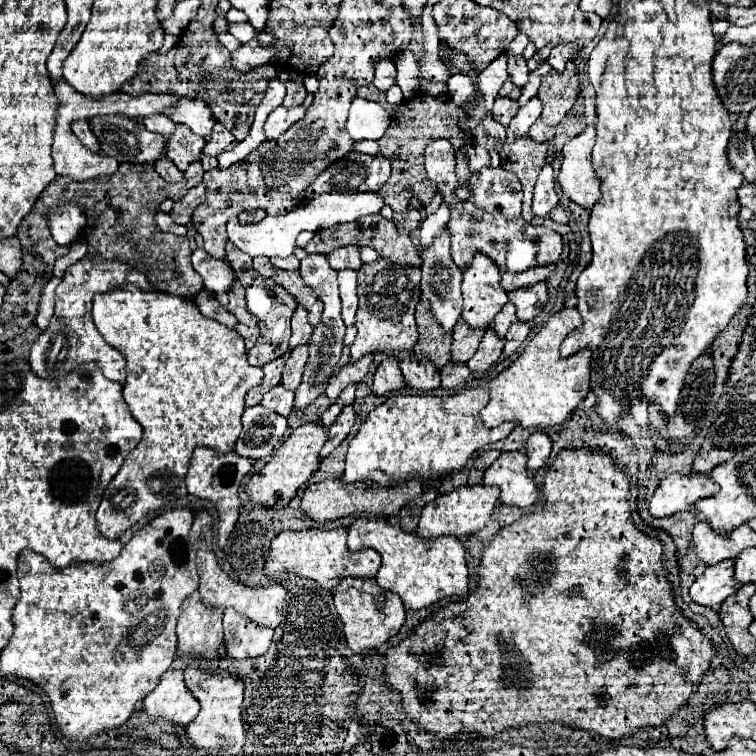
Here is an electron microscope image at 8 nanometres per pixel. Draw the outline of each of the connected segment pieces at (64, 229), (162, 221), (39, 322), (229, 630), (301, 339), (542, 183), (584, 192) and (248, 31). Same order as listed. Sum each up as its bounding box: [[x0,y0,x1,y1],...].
[[48,206,86,246],[155,212,188,236],[36,278,60,330],[224,610,274,660],[290,306,312,350],[532,164,558,216],[558,126,600,208],[228,22,256,42]]

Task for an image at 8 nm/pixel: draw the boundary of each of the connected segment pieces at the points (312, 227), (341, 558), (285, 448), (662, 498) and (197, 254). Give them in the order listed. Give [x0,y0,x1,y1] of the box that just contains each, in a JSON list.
[[228,192,384,258],[264,528,381,592],[246,424,328,510],[650,474,718,518],[192,248,236,294]]

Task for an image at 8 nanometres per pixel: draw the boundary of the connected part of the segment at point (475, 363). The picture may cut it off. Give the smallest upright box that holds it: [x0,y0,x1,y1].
[466,328,504,372]

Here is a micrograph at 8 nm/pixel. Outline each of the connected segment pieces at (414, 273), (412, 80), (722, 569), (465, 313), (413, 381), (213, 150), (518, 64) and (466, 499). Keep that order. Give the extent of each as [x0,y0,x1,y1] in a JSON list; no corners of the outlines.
[[350,258,420,362],[396,48,418,100],[690,560,740,608],[462,254,508,328],[400,358,440,392],[204,122,238,156],[508,56,528,88],[416,484,498,540]]

